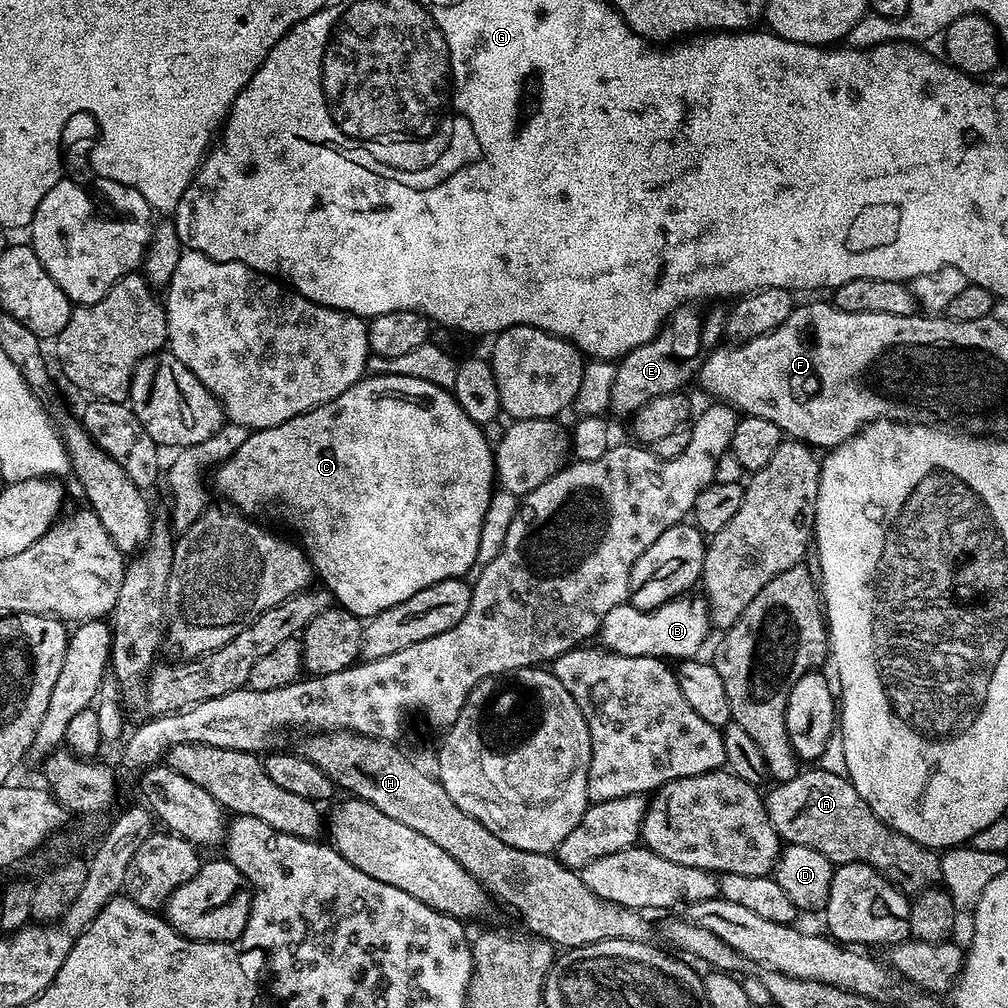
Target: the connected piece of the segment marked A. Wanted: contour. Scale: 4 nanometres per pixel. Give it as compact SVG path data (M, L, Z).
M808 766L805 770L797 771L794 778L779 781L772 793L767 793L764 801L764 809L768 811L770 822L774 830L779 834L784 844L797 844L798 846L810 846L818 850L833 865L842 864L869 864L875 872L881 872L895 888L905 894L919 894L928 888L935 888L941 883L940 859L941 853L934 848L927 848L910 838L906 834L898 834L876 817L866 806L866 802L858 790L854 790L852 781L847 775L839 771L831 772L828 768L816 768L820 766Z

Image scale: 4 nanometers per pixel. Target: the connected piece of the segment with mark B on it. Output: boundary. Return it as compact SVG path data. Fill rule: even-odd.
M685 594L649 612L638 610L627 602L614 606L600 623L598 640L607 651L623 656L659 656L679 662L699 653L696 651L703 646L708 632L708 601L700 594Z

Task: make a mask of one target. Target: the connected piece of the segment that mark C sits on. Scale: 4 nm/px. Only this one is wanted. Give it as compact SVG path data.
M389 372L383 374L368 374L365 375L364 379L359 380L357 384L350 386L350 390L338 394L338 398L334 398L330 402L326 402L314 410L303 412L301 416L290 418L285 422L285 424L279 424L273 428L261 428L253 431L246 442L244 442L238 450L234 451L233 456L215 469L216 488L226 499L229 500L225 501L227 501L235 511L249 518L260 518L260 515L262 515L263 512L277 512L278 515L284 516L285 522L288 523L298 535L300 535L300 537L298 537L298 543L300 547L304 549L305 556L307 556L308 560L312 563L312 571L318 577L319 583L331 592L333 601L335 601L339 607L345 608L350 614L354 614L361 618L371 618L377 616L379 612L386 610L390 606L398 606L398 602L406 602L406 598L418 594L418 590L429 588L443 580L458 580L467 577L470 566L476 564L476 559L478 558L478 538L482 538L482 526L484 525L484 519L486 518L486 510L494 498L492 486L494 488L494 485L497 483L494 444L492 440L491 442L488 441L488 436L484 431L485 429L481 427L481 425L472 421L470 416L462 410L462 406L459 405L449 389L443 388L442 386L434 386L434 382L426 382L426 378L410 378L409 376L399 376L398 374L390 374Z

